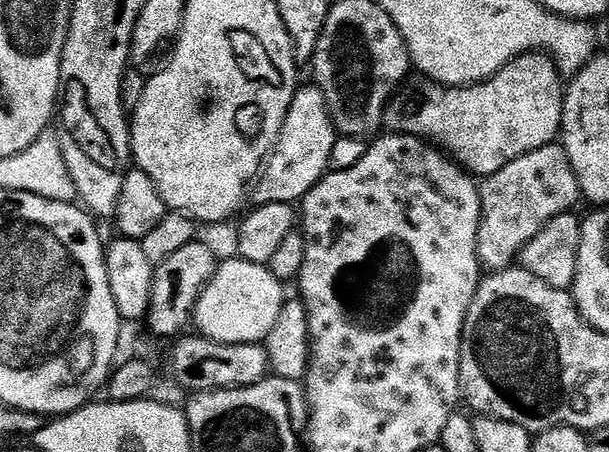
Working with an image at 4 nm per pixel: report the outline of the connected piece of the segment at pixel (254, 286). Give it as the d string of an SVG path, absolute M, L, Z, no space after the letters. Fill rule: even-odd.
M221 260L217 264L215 275L196 305L195 328L200 328L197 330L211 341L227 345L267 342L270 331L274 331L274 325L282 315L285 282L279 281L268 265L235 260Z

